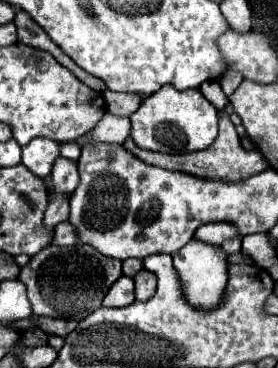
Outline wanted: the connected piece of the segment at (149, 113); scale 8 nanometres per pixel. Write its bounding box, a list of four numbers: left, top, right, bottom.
[130,86,218,154]

